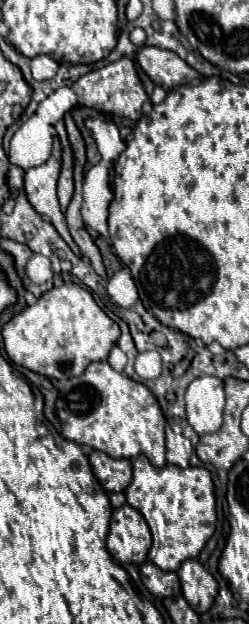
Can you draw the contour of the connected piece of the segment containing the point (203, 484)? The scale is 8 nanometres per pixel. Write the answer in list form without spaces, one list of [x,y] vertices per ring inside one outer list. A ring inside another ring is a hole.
[[[138,455],[132,467],[134,477],[126,489],[126,501],[144,515],[152,531],[154,543],[148,559],[162,571],[178,571],[182,561],[198,557],[216,531],[216,501],[210,471],[204,467],[182,469],[176,465],[156,469],[144,455]]]

